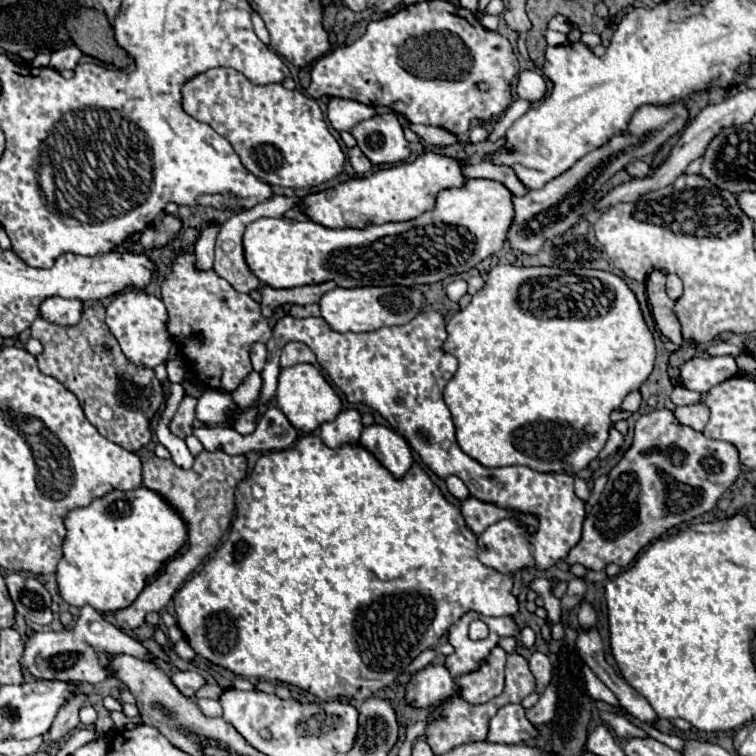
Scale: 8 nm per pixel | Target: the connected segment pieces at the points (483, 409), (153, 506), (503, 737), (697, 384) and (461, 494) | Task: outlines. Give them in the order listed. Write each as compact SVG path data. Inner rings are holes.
M497 264L489 272L485 286L469 302L469 306L465 310L459 310L455 316L451 316L451 320L447 322L447 332L449 338L445 340L445 350L459 360L459 368L457 374L447 382L443 398L447 408L451 410L457 428L457 442L461 450L487 468L519 464L519 466L529 466L531 470L537 472L567 472L567 474L577 474L579 470L587 468L589 462L597 458L597 454L601 452L601 448L609 438L609 430L613 426L609 414L621 406L621 402L629 392L637 390L649 378L655 364L655 338L649 326L645 324L635 294L629 290L625 280L605 270L591 270L591 268L561 270L549 266L519 268L513 264ZM595 278L599 278L603 286L599 292L595 292Z
M145 486L137 490L113 490L107 496L93 500L87 508L75 508L65 518L67 538L63 542L63 558L57 566L59 578L59 594L71 606L93 606L97 612L117 612L125 606L131 606L145 588L145 582L155 578L161 572L161 566L173 558L185 546L185 522L181 522L181 514L161 498L155 490Z
M507 704L489 720L485 740L497 744L521 744L535 736L537 730L527 722L525 708L521 704Z
M693 356L681 364L681 382L689 390L709 392L713 386L733 378L737 374L737 364L731 356Z
M449 476L445 482L447 482L449 492L451 492L455 498L463 500L463 498L469 496L469 490L467 490L467 486L461 482L461 478L457 478L457 476Z

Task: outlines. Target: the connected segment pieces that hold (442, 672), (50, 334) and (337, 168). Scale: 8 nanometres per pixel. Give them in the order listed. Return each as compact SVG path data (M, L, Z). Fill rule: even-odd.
M427 666L413 674L405 690L405 702L413 708L431 708L455 694L455 682L445 666Z
M95 304L83 310L77 326L57 326L45 318L35 318L31 336L41 340L43 354L37 356L39 370L57 378L71 390L87 416L87 420L111 442L129 452L137 452L151 440L151 418L165 404L163 386L149 368L133 366L121 352L115 336L105 324L105 306Z
M213 68L205 74L195 76L183 86L183 108L187 114L197 118L199 122L209 124L217 134L227 138L241 158L241 164L253 176L271 186L291 190L311 188L329 182L341 174L343 152L339 148L339 142L329 132L319 104L302 90L285 90L281 84L257 86L233 68Z

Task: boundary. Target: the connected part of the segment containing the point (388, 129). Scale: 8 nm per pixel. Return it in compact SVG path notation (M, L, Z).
M393 114L375 116L359 122L351 130L361 152L373 164L395 164L409 158L409 142L403 136L403 128Z

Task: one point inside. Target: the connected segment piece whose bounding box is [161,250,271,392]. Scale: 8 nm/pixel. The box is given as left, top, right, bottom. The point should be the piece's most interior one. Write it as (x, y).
(215, 326)

